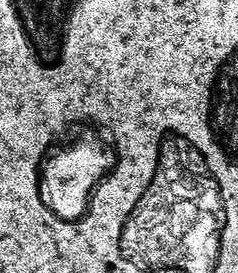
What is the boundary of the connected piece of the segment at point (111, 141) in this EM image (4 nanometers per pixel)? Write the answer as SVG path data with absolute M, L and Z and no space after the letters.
M73 118L73 122L65 122L65 126L45 142L33 165L33 190L38 204L49 218L61 221L64 226L78 226L85 222L101 186L117 174L121 156L122 149L115 132L108 130L104 122L97 122L94 118Z

